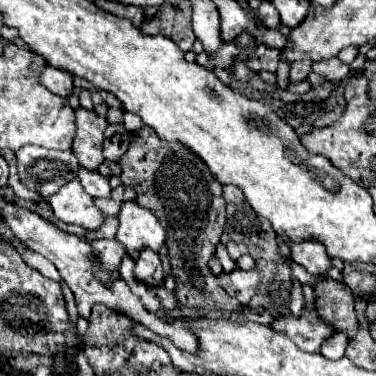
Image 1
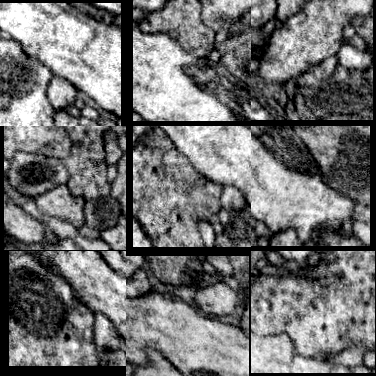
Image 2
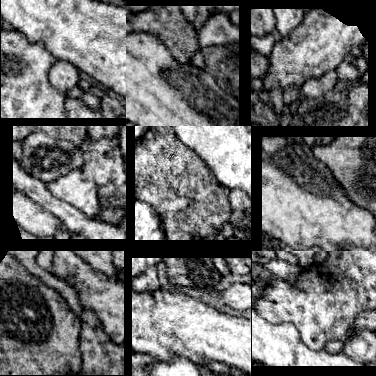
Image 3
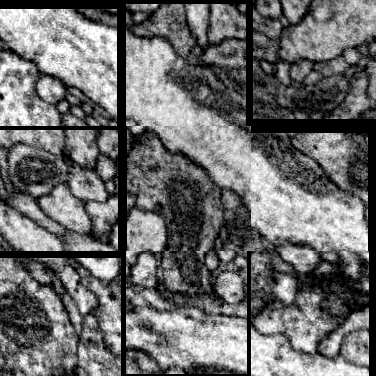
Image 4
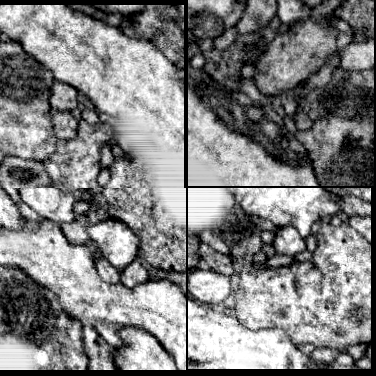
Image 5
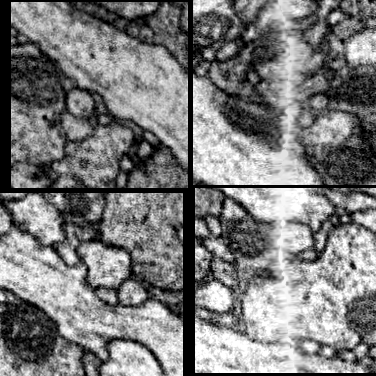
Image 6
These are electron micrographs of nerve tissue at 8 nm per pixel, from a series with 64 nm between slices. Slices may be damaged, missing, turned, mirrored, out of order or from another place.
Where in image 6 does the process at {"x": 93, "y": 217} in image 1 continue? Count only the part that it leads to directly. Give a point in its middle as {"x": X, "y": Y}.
{"x": 34, "y": 214}

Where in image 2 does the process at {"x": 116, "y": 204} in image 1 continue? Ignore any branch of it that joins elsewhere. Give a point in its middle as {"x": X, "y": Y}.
{"x": 100, "y": 215}

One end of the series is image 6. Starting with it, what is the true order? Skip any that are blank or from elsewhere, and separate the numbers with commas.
6, 5, 2, 3, 4, 1

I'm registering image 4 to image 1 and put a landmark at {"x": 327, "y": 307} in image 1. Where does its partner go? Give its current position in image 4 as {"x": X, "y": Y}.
{"x": 324, "y": 305}

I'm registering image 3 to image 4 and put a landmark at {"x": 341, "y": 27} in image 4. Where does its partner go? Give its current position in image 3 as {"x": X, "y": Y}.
{"x": 332, "y": 39}

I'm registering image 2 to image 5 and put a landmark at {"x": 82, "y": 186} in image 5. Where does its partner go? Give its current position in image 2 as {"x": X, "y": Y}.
{"x": 90, "y": 181}

